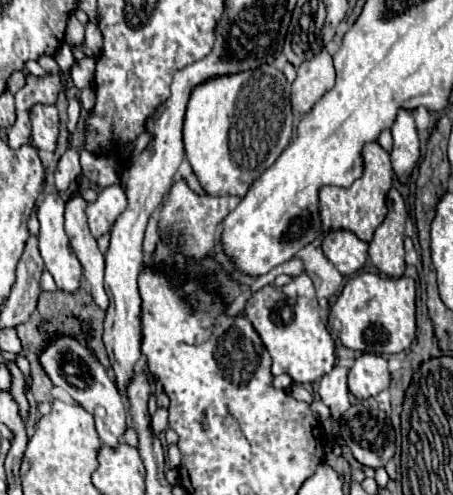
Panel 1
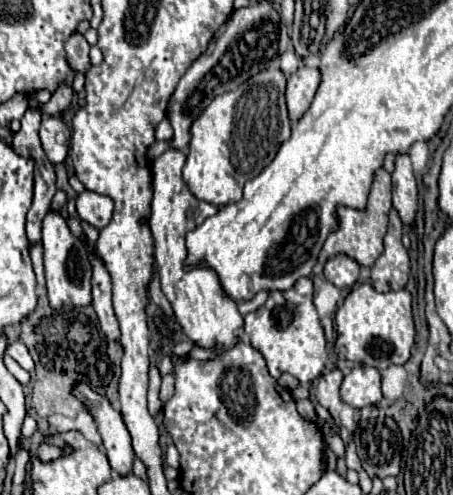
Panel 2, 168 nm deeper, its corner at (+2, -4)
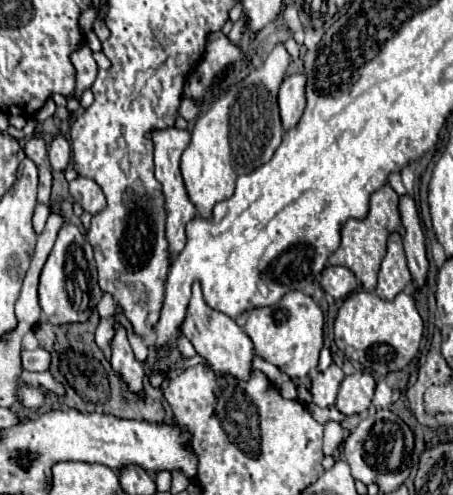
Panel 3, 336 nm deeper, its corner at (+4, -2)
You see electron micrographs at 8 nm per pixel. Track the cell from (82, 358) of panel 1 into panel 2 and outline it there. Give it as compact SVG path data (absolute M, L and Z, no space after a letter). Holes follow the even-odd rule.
M78 384L74 388L74 394L94 414L94 420L98 424L98 432L102 436L102 446L104 446L104 452L110 460L112 470L120 476L130 474L132 462L134 462L134 450L132 450L130 434L124 426L120 412L114 410L106 398L102 398L94 390L90 390L86 384Z

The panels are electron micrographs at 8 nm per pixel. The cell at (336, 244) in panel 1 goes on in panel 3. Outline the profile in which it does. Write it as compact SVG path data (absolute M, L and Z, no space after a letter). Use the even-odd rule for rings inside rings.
M326 266L324 272L322 272L320 286L334 300L346 298L348 294L352 294L352 292L358 290L356 276L348 268L344 268L344 266Z

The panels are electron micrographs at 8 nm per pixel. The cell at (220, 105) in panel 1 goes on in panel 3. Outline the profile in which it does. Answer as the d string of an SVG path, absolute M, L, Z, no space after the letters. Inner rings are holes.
M278 44L272 58L264 60L258 70L252 70L248 78L214 100L196 120L192 140L182 154L180 170L188 196L200 216L210 216L210 208L214 208L216 202L228 200L234 194L236 178L266 164L282 142L284 130L278 108L278 86L286 76L288 64L288 52Z

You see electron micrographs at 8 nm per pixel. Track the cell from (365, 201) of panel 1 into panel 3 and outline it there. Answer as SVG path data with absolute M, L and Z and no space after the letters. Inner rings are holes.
M384 184L380 190L376 190L370 198L370 212L366 218L352 218L342 226L342 238L336 248L336 252L330 254L328 262L334 266L346 266L348 270L354 272L358 282L372 292L376 288L376 274L380 268L380 262L386 254L386 240L390 232L396 230L400 224L400 214L398 214L398 194L392 190L390 184Z

